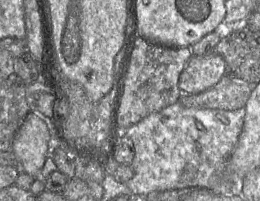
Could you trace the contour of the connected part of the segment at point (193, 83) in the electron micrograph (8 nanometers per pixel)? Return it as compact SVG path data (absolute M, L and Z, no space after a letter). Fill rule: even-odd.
M218 55L193 56L179 77L181 94L198 94L216 85L226 75L226 63Z

